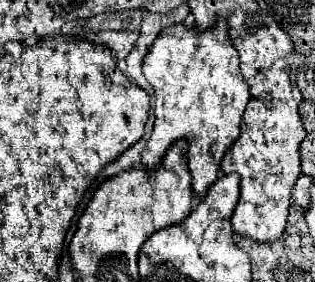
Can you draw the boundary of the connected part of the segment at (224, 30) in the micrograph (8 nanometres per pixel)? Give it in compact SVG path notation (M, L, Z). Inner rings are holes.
M218 19L206 31L186 27L184 23L168 25L158 33L142 65L142 73L156 93L156 121L142 153L142 161L146 161L144 167L156 167L162 153L166 153L176 139L188 137L192 189L200 197L204 197L208 187L218 179L220 161L240 135L240 119L250 101L250 89L240 73L238 51L230 43L228 29L230 25L224 19Z

